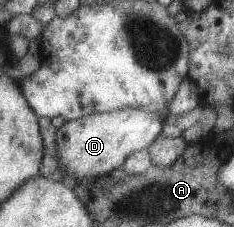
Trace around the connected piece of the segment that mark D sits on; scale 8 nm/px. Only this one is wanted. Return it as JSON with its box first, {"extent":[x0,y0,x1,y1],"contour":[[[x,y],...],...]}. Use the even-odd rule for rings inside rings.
{"extent":[55,107,165,182],"contour":[[[126,107],[66,121],[55,136],[58,164],[76,182],[97,179],[122,168],[133,152],[147,149],[162,132],[165,118],[146,109]]]}

